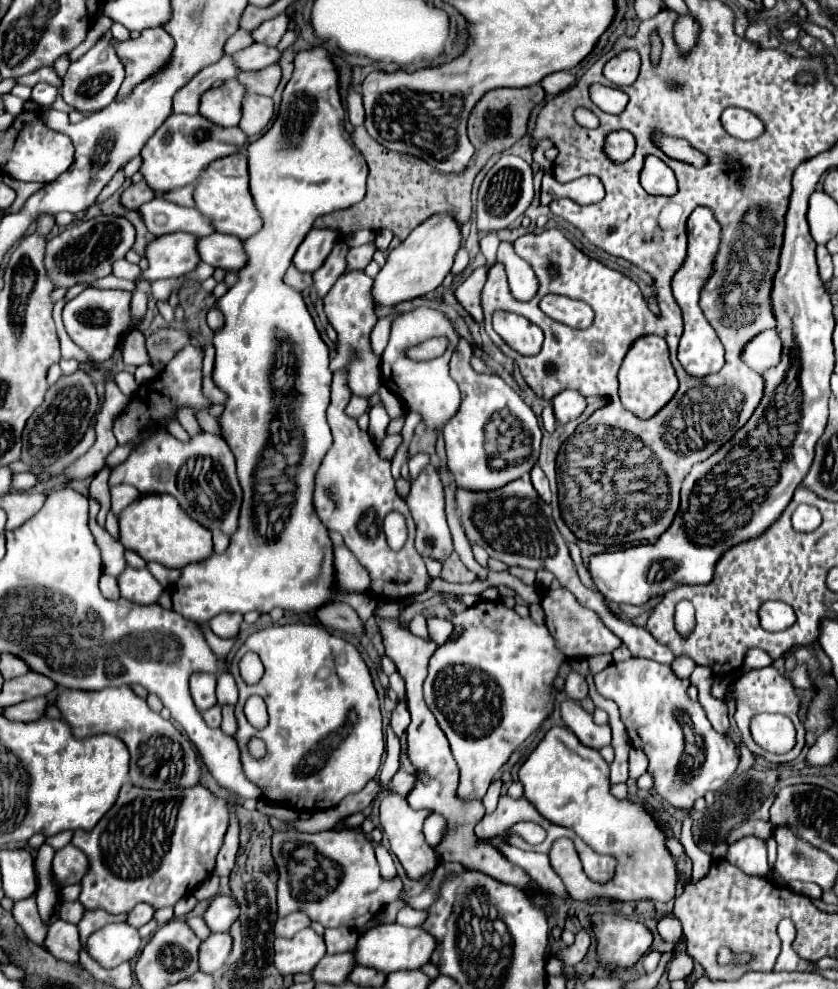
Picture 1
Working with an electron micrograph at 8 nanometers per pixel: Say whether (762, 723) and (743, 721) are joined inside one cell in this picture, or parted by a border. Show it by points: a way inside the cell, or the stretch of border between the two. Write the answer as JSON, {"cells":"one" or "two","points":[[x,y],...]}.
{"cells":"two","points":[[750,722],[750,731],[754,741],[765,751],[767,751]]}

